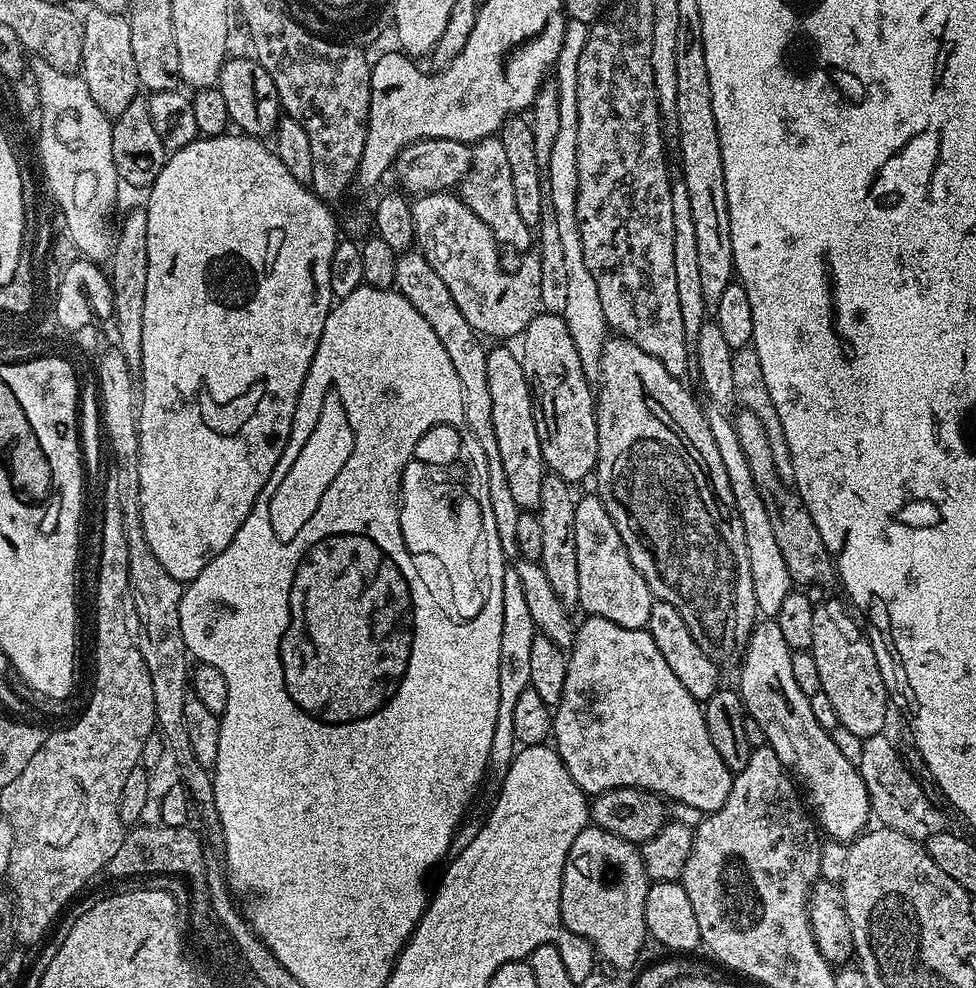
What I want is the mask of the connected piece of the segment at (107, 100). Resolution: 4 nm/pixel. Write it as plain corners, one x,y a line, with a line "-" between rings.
94,7
87,11
82,16
82,75
86,86
90,86
90,98
94,98
108,117
115,118
141,91
138,66
134,66
134,50
130,47
130,22
124,14
108,14

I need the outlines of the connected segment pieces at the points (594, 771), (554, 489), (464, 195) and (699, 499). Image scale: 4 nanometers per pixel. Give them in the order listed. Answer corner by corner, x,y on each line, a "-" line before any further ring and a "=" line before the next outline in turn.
585,615
583,619
584,621
579,621
575,625
575,636
570,651
567,653
566,686
562,686
562,698
560,703
555,705
552,717
551,739
554,741
555,750
562,758
570,778
574,778
574,782
578,782
578,786
586,794
609,792
615,788
645,788
661,798
690,806
696,814
716,812
722,806
726,806
726,798
730,798
734,774
728,769
726,762
722,762
718,750
714,747
714,742
710,742
710,730
706,730
706,718
701,701
692,697
690,690
686,690
686,686
678,682
674,670
670,670
666,658
662,658
662,650
654,646
654,638
651,634
643,628
618,626
618,622
610,622
606,618
597,616
=
545,475
542,482
542,498
538,515
542,522
542,554
539,563
546,570
546,578
554,594
569,610
575,609
580,603
578,598
578,545
574,538
574,510
578,499
573,485
561,476
=
499,135
475,141
471,149
470,170
458,185
460,199
490,228
496,241
505,249
515,249
520,254
529,251
534,244
534,232
518,215
518,206
514,202
514,182
510,178
510,161
506,159
506,150
=
613,335
611,338
605,339
604,349
602,350
602,358
600,359
600,375
598,383
598,407
596,410
596,421
598,422
598,458
596,459
596,471
594,473
594,481
596,480
595,495
599,496
600,501
606,506
606,510
610,514
610,518
614,518
614,526
618,526
618,534
622,534
622,542
626,546
626,550
630,554
630,562
634,562
634,566
638,570
638,574
642,574
642,578
646,578
648,588
651,590
653,597
662,602
670,602
670,606
674,606
674,610
678,610
678,614
682,614
682,622
686,622
686,627
690,629
690,634
694,634
694,642
698,646
702,646
705,654
717,664
717,666
725,666
724,664
739,665
744,648
748,645
748,639
752,633
752,629
758,623
758,609
756,599
754,598
754,582
750,578
750,554
746,554
746,534
742,530
742,518
726,518
730,514
735,514
736,510
728,510
720,500
722,496
716,494
714,482
712,482
712,470
706,464
704,456
700,454
700,450
694,446
694,440
690,440
686,436
686,432
680,428
678,422
672,420
664,420
656,414
650,414
648,408
642,402
640,396
640,382
638,382
638,372
650,372
650,370
660,370
662,362
658,362
658,358
653,358
651,354
646,354
646,350
641,350
638,346
634,346
634,342
624,339
623,336

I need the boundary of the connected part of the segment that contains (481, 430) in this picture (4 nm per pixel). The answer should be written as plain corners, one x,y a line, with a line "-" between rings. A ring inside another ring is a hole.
409,250
397,255
394,266
395,291
400,292
426,318
426,322
434,329
434,335
438,342
442,342
442,347
446,350
450,362
454,366
454,371
458,374
458,382
462,382
460,391
460,413
462,424
471,436
478,438
482,451
486,454
486,470
483,475
486,483
490,486
490,494
486,498
486,512
490,517
490,528
496,531
496,536
500,539
500,548
508,556
514,558
520,556
518,550
518,518
521,509
518,502
510,495
510,485
506,482
506,470
502,470
502,457
498,455
498,438
494,438
494,417
492,404
490,402
490,386
486,383
486,358
488,348
480,333
466,322
466,317
462,315
462,310
458,310
454,297
450,295
446,282
438,278
438,273
434,271
434,266
426,262
426,258
418,250

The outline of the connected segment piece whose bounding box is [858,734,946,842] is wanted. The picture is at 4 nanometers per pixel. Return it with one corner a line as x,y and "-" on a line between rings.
885,734
866,738
862,746
859,770
862,782
866,782
866,794
870,798
872,816
883,827
898,830
910,838
926,841
934,834
945,831
944,816
940,808
928,797
928,792
916,781
916,776
907,768
905,757
896,752

